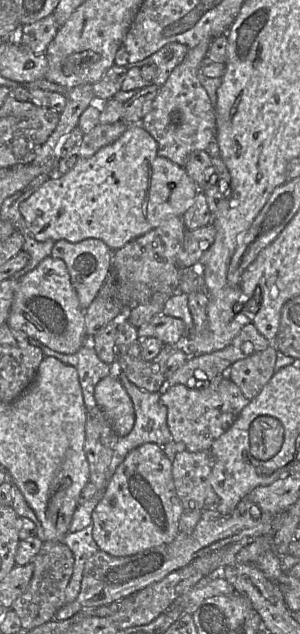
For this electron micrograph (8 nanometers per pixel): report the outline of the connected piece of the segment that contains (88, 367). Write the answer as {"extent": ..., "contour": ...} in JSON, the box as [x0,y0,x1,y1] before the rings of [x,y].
{"extent":[29,338,110,411],"contour":[[[30,338],[29,344],[40,348],[46,357],[54,357],[64,364],[74,367],[78,372],[87,411],[97,406],[94,397],[95,387],[100,380],[110,375],[110,365],[97,356],[92,347],[92,341],[87,339],[87,343],[74,354],[56,352],[34,338]]]}

